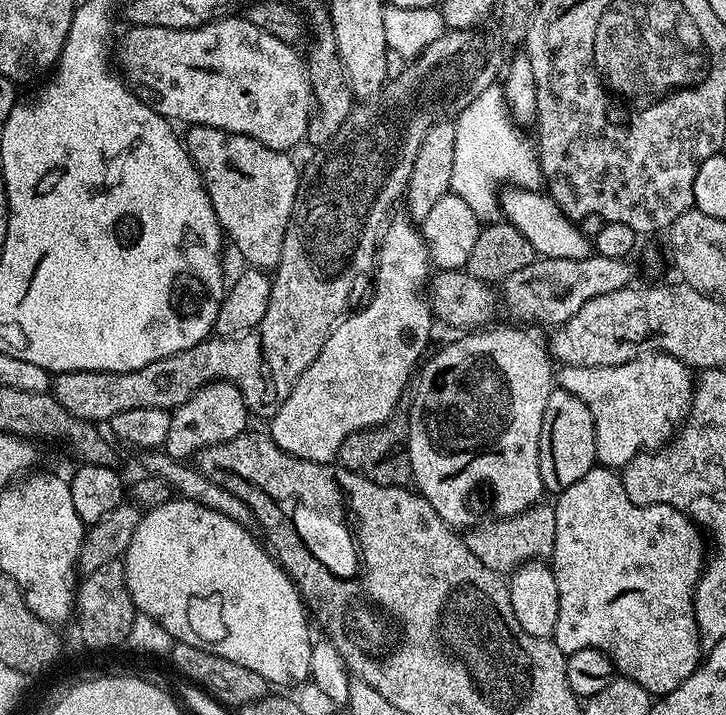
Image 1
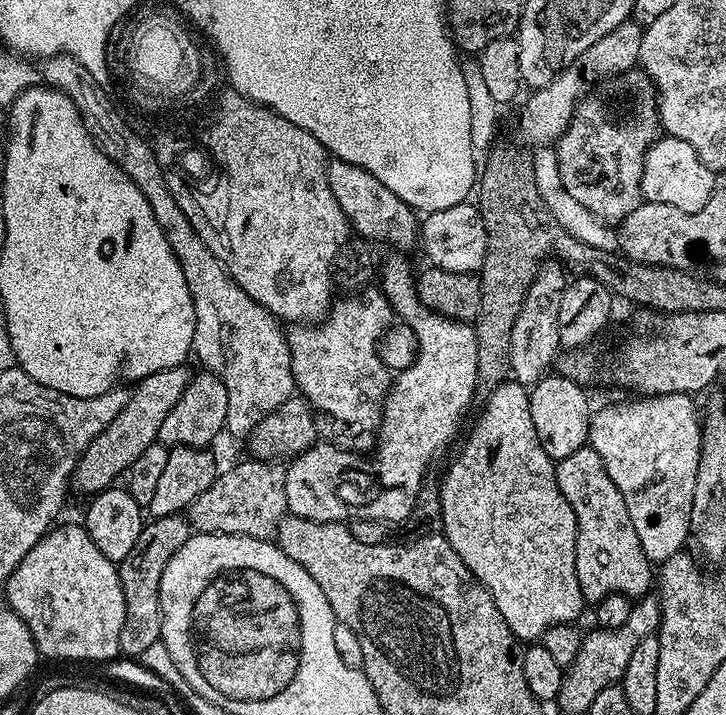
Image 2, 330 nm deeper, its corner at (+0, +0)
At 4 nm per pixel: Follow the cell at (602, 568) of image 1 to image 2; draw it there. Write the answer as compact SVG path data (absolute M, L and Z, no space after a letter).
M590 446L574 450L570 458L562 458L555 465L558 490L574 510L576 519L576 569L585 601L595 602L608 594L622 594L629 598L649 595L654 584L654 564L646 558L642 542L634 531L634 522L626 511L626 502L618 494L618 486L610 482L602 458Z

